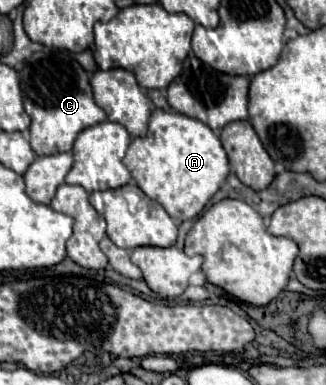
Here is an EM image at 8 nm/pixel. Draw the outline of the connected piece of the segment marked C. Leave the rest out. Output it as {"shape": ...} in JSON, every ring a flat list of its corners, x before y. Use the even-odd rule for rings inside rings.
{"shape":[[42,49,34,53,20,71,24,109,32,117,30,145,36,155,54,155,70,151,76,135,106,119,106,113,96,105,86,71,70,51]]}

